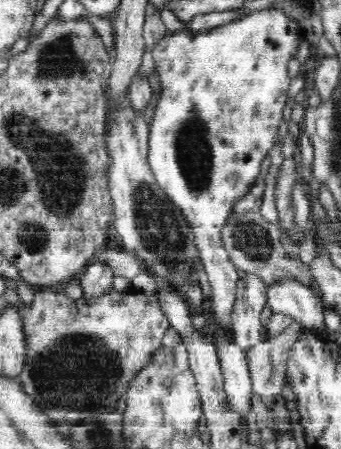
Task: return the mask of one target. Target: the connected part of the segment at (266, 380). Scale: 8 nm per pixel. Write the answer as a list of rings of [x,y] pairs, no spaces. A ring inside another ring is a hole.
[[[294,320],[280,335],[257,343],[245,351],[252,390],[268,408],[281,400],[280,393],[292,345],[308,332],[311,332],[311,329]]]

